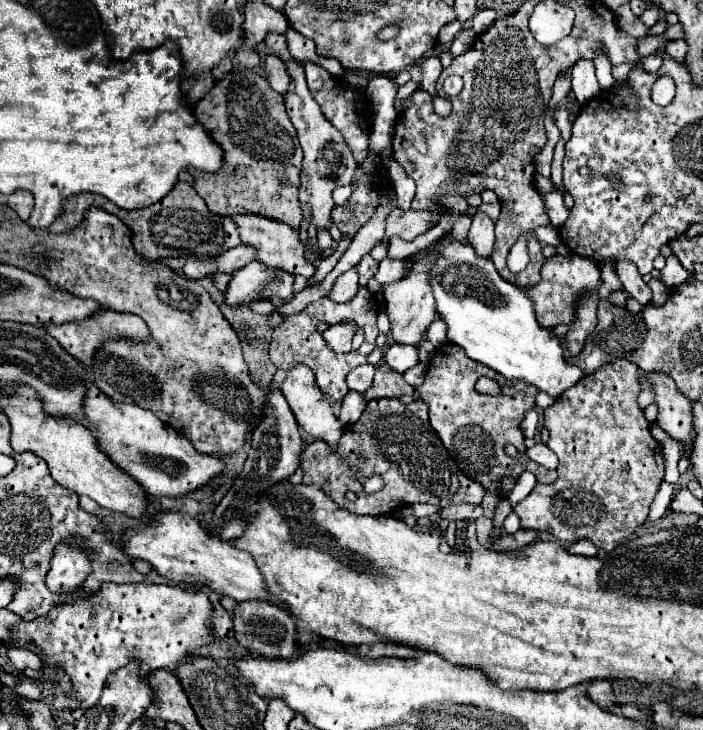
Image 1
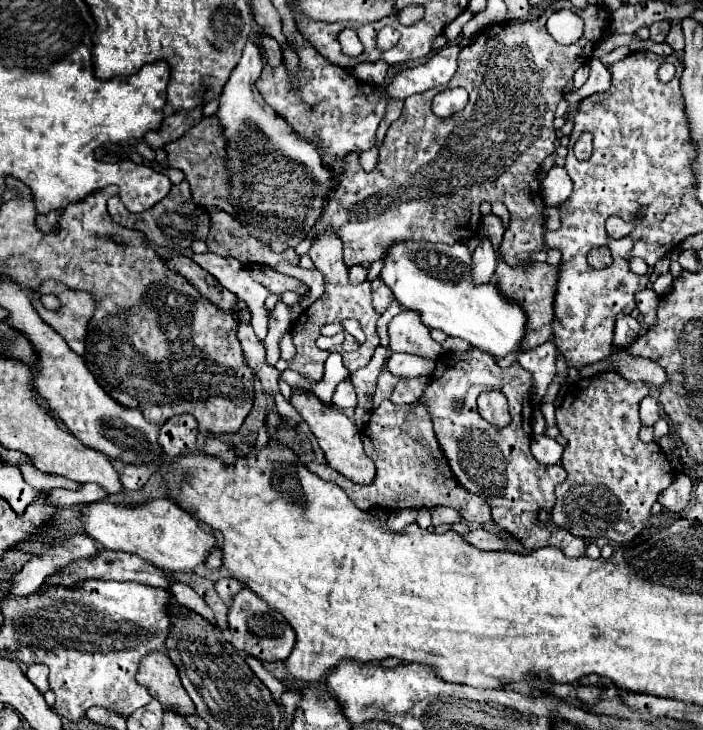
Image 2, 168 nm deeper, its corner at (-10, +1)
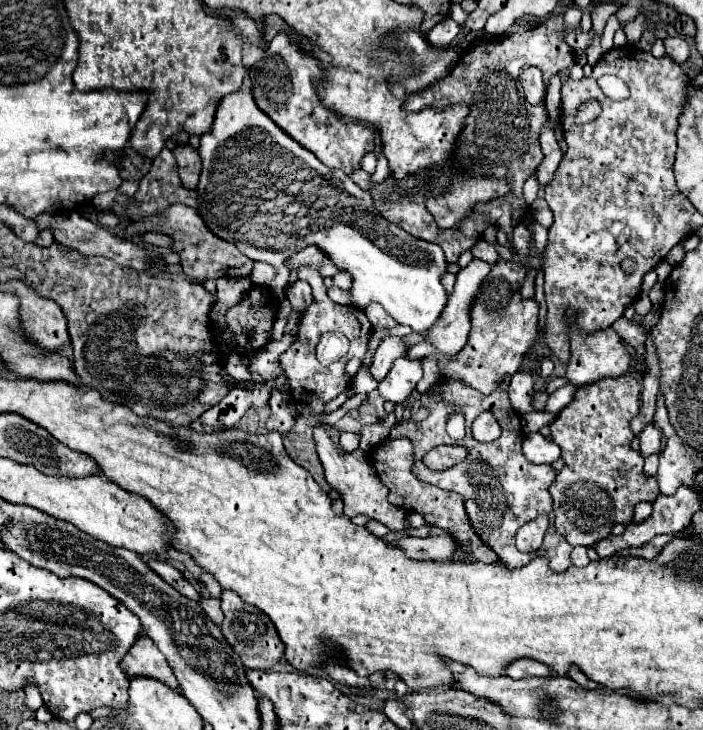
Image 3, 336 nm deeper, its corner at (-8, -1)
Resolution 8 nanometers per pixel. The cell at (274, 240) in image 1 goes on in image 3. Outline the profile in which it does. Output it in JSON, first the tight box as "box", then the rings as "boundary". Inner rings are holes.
{"box":[128,205,254,283],"boundary":[[[172,205],[162,217],[148,217],[148,219],[140,219],[140,221],[132,221],[128,227],[130,233],[144,233],[144,231],[158,231],[158,233],[166,233],[168,237],[174,239],[174,251],[180,253],[182,257],[182,269],[184,273],[198,283],[204,283],[206,279],[218,279],[218,277],[248,277],[254,261],[248,259],[244,253],[238,251],[238,247],[234,247],[234,243],[228,243],[220,237],[214,237],[214,233],[208,229],[208,225],[204,223],[204,219],[200,217],[198,209],[186,207],[186,205]]]}

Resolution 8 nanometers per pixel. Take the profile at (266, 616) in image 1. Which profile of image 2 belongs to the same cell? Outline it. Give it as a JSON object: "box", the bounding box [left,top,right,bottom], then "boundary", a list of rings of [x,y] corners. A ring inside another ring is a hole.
{"box":[228,589,294,661],"boundary":[[[242,589],[234,595],[232,607],[228,611],[228,629],[232,633],[232,645],[242,651],[244,655],[252,655],[260,661],[284,661],[294,647],[294,629],[288,625],[288,621],[272,611],[266,601],[256,599],[256,595],[250,589]]]}

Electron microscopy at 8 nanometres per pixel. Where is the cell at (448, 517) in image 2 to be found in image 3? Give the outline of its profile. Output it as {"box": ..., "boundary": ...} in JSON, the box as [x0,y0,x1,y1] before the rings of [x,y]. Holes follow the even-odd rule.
{"box":[314,425,430,537],"boundary":[[[314,425],[314,441],[316,441],[316,449],[320,455],[320,461],[324,465],[324,473],[326,473],[326,481],[330,487],[338,489],[342,493],[342,501],[344,501],[344,515],[354,517],[358,513],[368,515],[370,519],[382,521],[384,525],[390,527],[390,531],[400,531],[400,529],[408,529],[410,535],[418,535],[418,537],[428,537],[430,535],[430,525],[424,525],[422,529],[412,529],[410,525],[406,525],[404,517],[406,513],[394,505],[390,505],[388,497],[388,489],[382,485],[382,481],[378,479],[366,451],[356,449],[346,453],[340,445],[340,431],[332,425]]]}

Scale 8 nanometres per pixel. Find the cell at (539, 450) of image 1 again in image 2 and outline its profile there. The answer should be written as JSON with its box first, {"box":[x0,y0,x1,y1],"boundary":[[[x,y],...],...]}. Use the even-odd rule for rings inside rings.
{"box":[530,433,564,465],"boundary":[[[542,433],[542,435],[534,435],[532,445],[530,445],[530,451],[532,451],[532,455],[534,455],[534,459],[538,463],[556,465],[562,459],[564,447],[556,439],[552,439],[552,437],[548,437],[548,435]]]}

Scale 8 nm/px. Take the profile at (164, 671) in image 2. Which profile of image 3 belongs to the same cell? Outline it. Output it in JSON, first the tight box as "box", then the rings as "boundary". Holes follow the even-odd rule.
{"box":[122,635,180,691],"boundary":[[[142,635],[134,643],[134,647],[126,653],[126,657],[122,659],[122,671],[130,677],[158,679],[158,681],[166,683],[168,687],[180,691],[180,685],[178,685],[174,673],[170,673],[170,665],[166,661],[166,657],[162,657],[162,653],[154,645],[154,641],[150,641],[150,637],[146,637],[146,635]]]}

